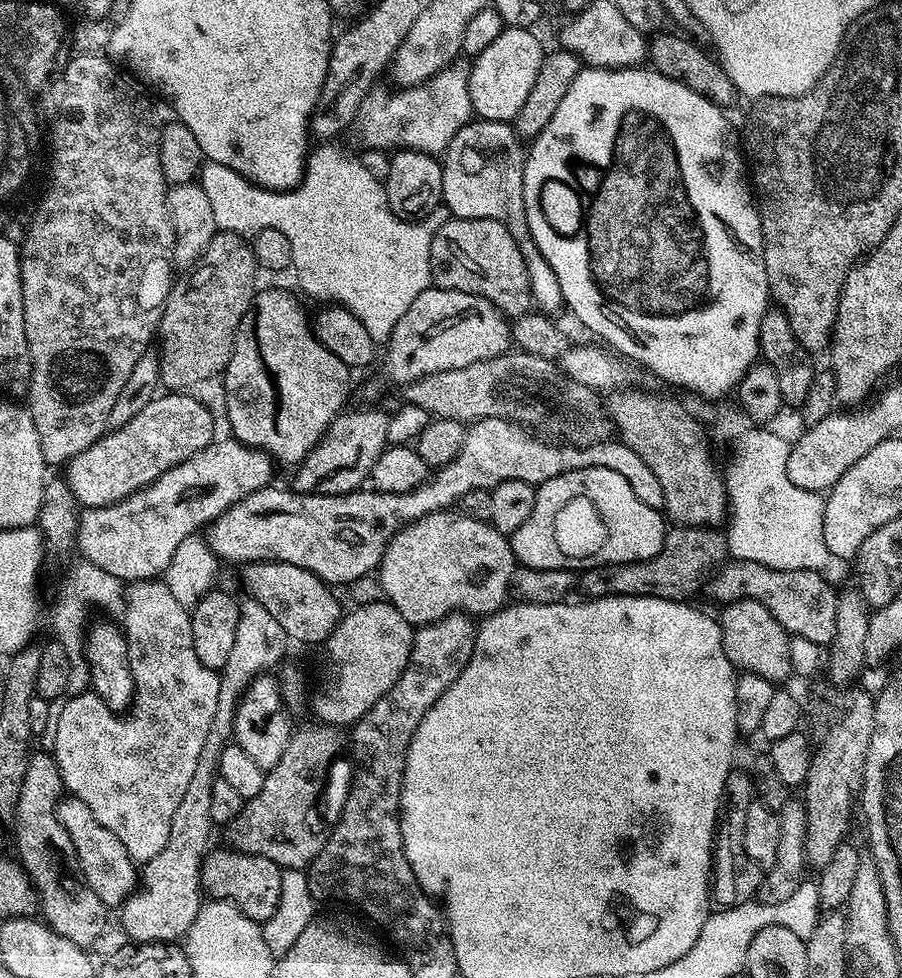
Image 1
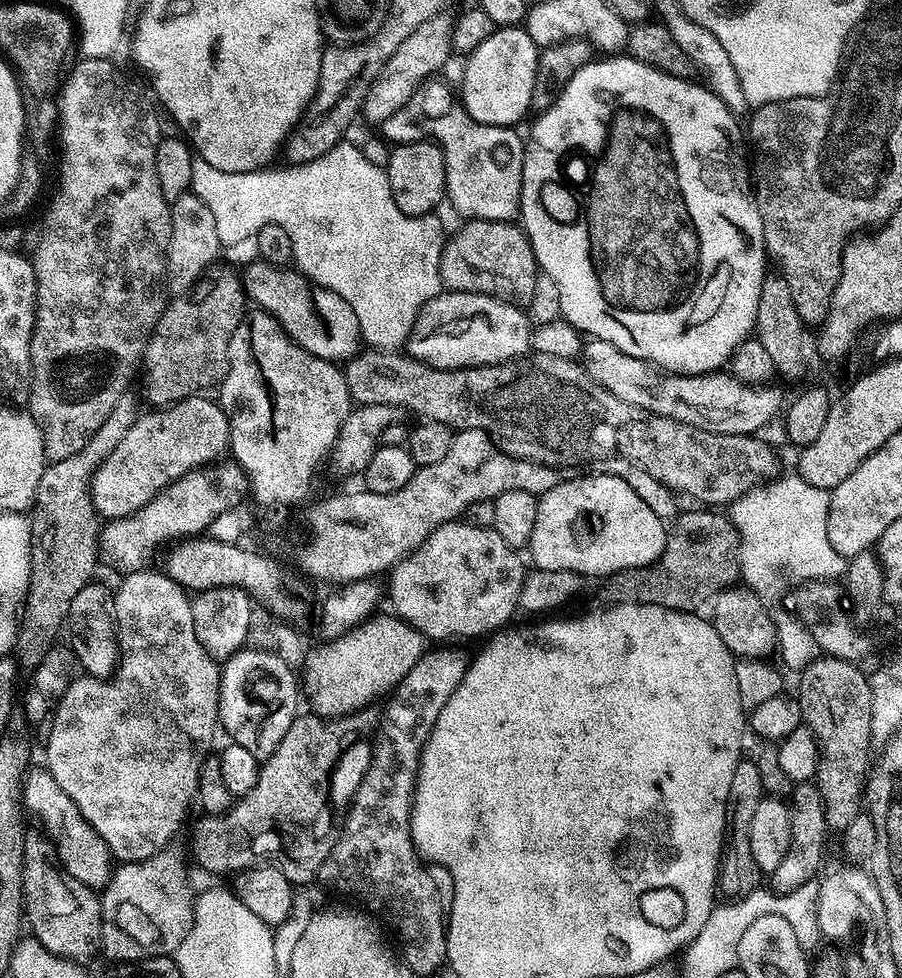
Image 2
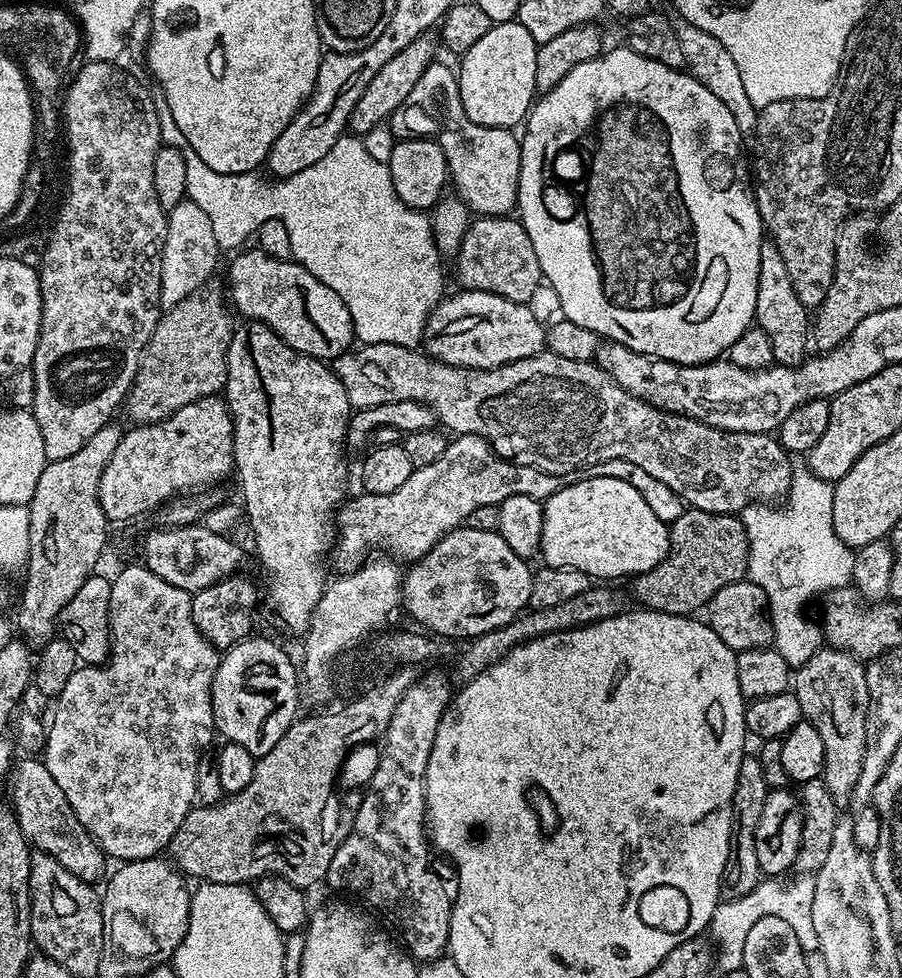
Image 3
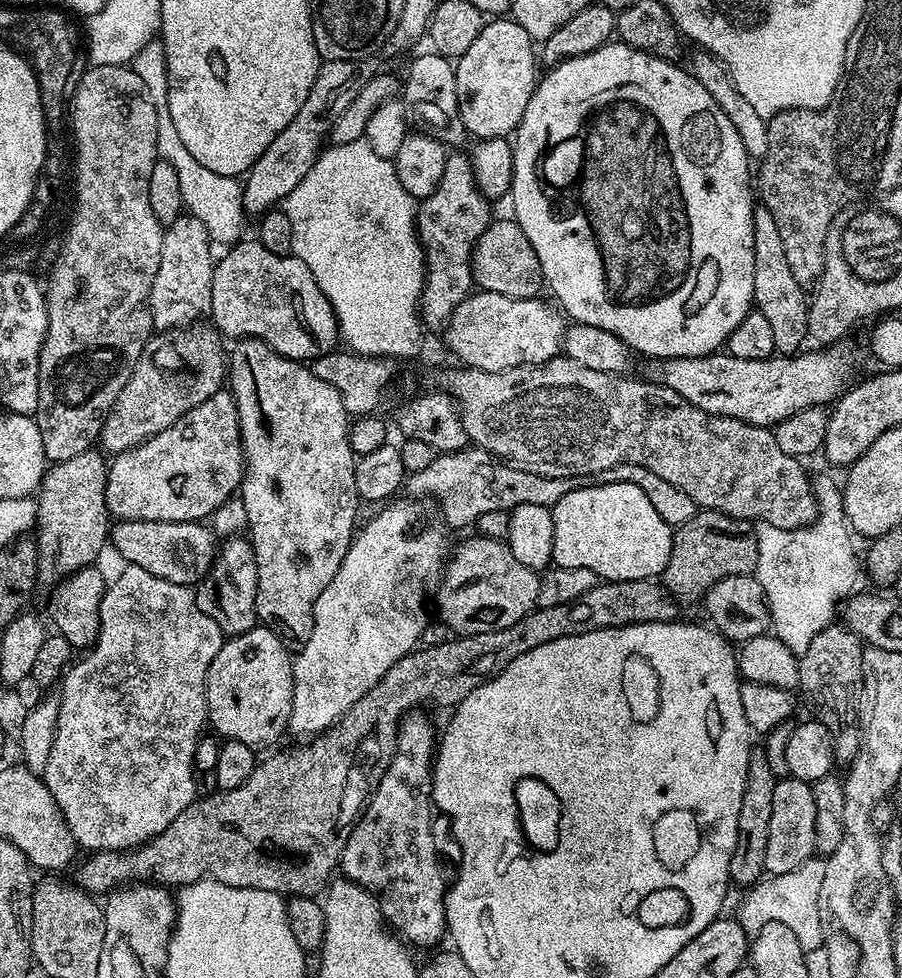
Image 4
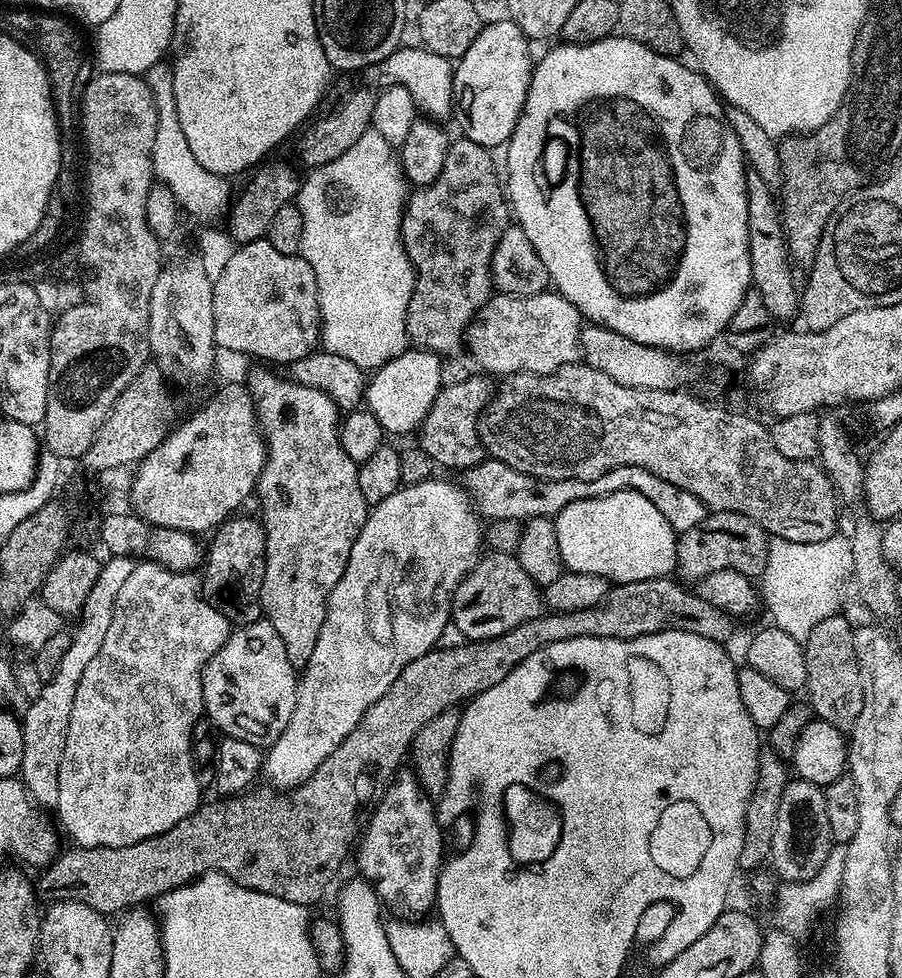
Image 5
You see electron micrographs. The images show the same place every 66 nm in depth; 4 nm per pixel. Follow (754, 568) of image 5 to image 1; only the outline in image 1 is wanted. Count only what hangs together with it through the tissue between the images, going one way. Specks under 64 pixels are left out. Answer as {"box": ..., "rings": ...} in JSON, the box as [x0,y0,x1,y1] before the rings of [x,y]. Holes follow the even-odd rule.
{"box":[578,526,728,602],"rings":[[[672,526],[667,529],[662,550],[658,550],[654,558],[633,564],[605,564],[603,568],[583,569],[578,576],[578,588],[588,598],[653,596],[684,602],[692,598],[688,596],[694,595],[699,586],[701,589],[706,577],[715,573],[728,555],[728,542],[723,531]]]}

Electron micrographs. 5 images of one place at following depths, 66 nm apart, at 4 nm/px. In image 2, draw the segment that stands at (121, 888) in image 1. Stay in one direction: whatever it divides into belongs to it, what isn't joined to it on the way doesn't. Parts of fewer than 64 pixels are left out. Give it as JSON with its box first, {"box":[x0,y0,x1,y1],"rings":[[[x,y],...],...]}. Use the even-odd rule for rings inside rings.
{"box":[24,770,114,890],"rings":[[[32,770],[25,776],[24,807],[29,813],[40,812],[41,822],[49,829],[44,828],[54,837],[56,853],[60,857],[60,867],[64,871],[80,884],[93,890],[102,890],[107,886],[114,871],[112,852],[98,834],[98,830],[94,830],[94,826],[90,826],[90,822],[82,818],[78,806],[74,806],[66,790],[62,790],[62,786],[58,786],[58,782],[54,782],[54,778],[46,770],[40,772]]]}

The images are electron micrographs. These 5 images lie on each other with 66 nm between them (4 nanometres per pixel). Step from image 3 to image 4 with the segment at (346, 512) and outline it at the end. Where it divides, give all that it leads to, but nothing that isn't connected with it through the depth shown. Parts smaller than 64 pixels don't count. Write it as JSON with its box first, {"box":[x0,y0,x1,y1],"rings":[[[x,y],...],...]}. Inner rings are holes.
{"box":[406,446,568,529],"rings":[[[465,446],[459,452],[446,452],[437,455],[426,470],[411,473],[406,480],[406,488],[416,496],[433,496],[440,503],[443,523],[449,529],[475,525],[476,519],[489,510],[508,512],[513,508],[532,502],[534,506],[551,508],[568,493],[567,480],[551,480],[505,461],[497,460],[484,448]]]}

